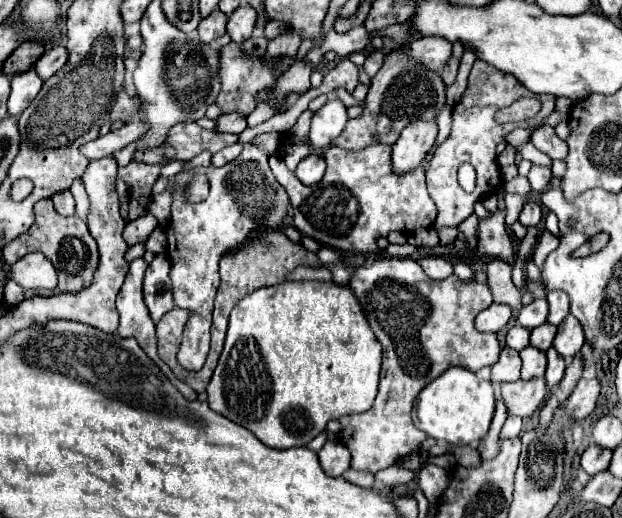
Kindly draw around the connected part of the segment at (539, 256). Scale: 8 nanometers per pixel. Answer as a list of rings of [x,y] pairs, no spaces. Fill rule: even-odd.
[[[544,230],[534,248],[534,254],[532,254],[532,260],[534,264],[542,270],[544,268],[544,262],[546,262],[546,256],[558,246],[558,238],[550,233],[548,230]]]

